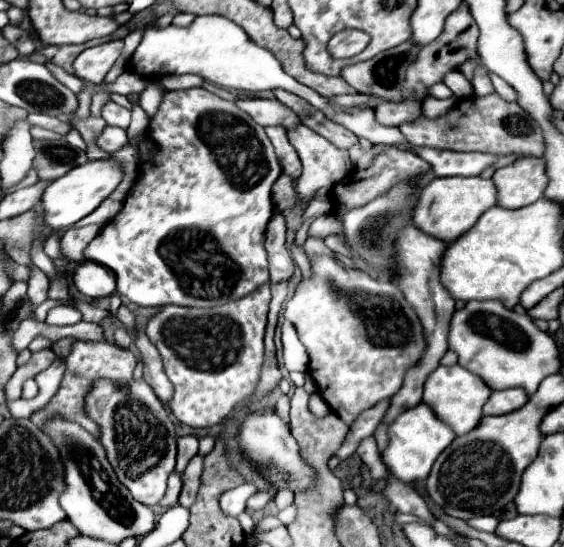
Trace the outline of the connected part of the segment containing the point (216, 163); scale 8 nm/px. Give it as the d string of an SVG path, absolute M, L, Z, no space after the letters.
M196 87L188 91L170 91L164 95L162 105L148 127L148 137L156 143L156 153L152 159L140 165L140 175L130 189L122 211L112 219L112 223L104 229L102 235L94 237L90 245L84 249L84 261L94 261L100 265L106 265L114 271L118 281L118 295L126 297L128 301L142 305L142 307L164 307L164 305L184 305L184 307L218 307L236 299L242 299L250 293L254 293L258 287L266 285L270 281L268 273L268 261L266 261L266 249L264 249L264 233L266 225L274 213L272 205L272 183L280 177L280 165L274 155L274 147L264 133L264 127L252 121L252 117L236 107L232 101L224 101L218 95Z

